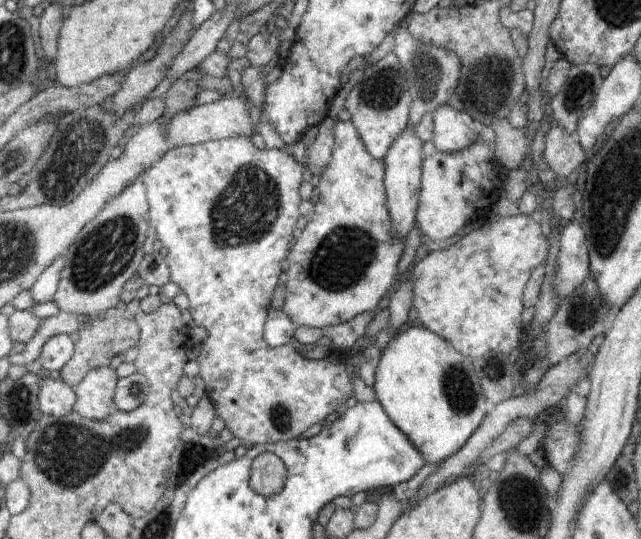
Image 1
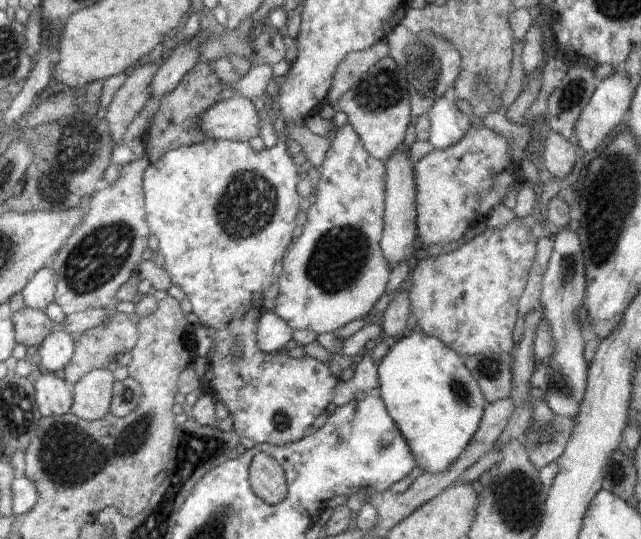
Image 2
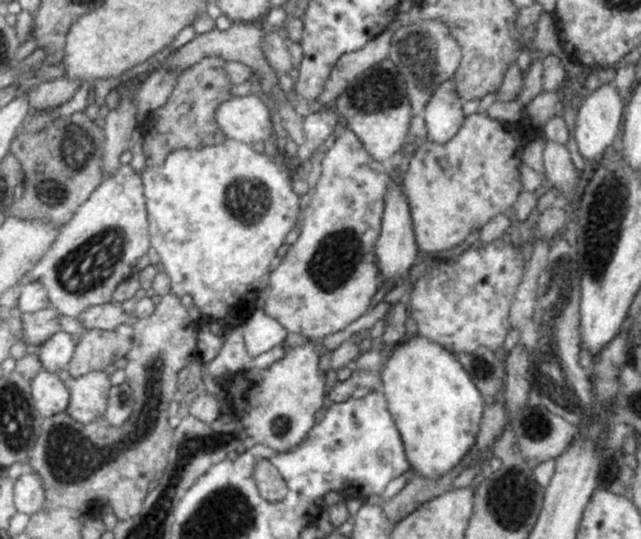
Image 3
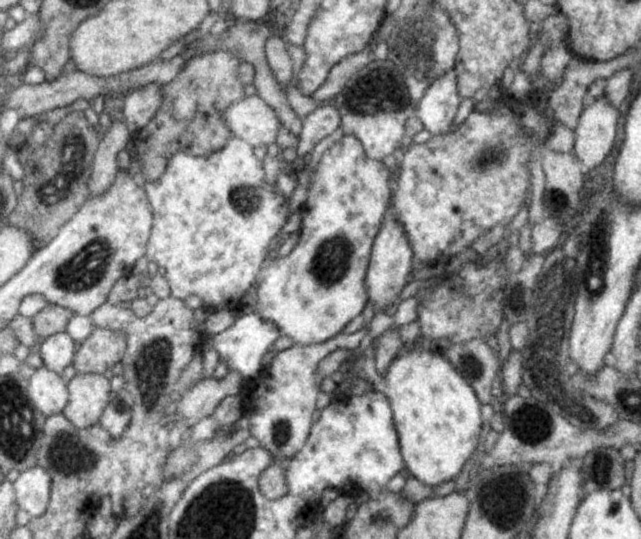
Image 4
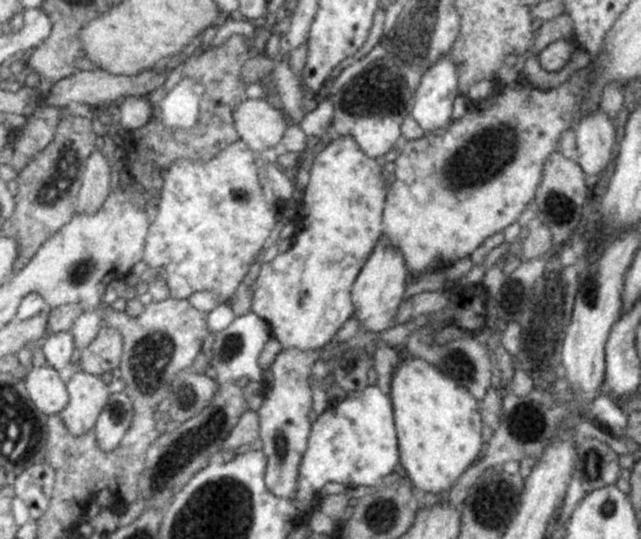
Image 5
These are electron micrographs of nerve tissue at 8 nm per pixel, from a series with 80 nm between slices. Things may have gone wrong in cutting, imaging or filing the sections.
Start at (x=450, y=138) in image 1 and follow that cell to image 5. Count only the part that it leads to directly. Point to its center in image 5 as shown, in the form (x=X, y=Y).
(x=432, y=103)

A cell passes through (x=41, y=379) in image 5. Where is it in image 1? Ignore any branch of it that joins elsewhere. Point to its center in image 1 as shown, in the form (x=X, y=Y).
(x=57, y=399)

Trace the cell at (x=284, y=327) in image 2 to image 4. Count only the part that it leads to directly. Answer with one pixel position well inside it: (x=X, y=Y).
(x=250, y=338)

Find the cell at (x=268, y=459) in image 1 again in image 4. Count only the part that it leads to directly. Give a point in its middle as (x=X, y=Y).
(x=281, y=399)

